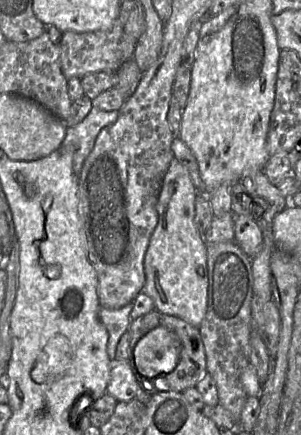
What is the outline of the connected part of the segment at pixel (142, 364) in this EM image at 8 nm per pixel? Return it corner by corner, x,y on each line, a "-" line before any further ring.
163,326
147,332
136,344
133,356
137,371
151,379
170,373
179,361
181,341
178,335

